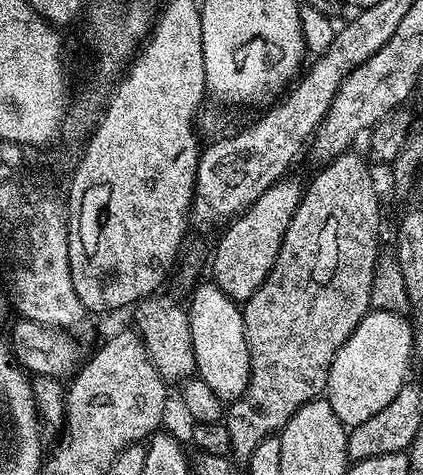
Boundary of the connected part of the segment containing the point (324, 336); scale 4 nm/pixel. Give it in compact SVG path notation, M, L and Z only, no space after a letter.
M355 152L340 153L332 161L322 164L318 168L321 170L314 175L313 182L307 185L301 194L301 202L299 202L298 209L290 221L290 226L287 227L286 234L283 235L278 257L275 259L274 266L271 267L270 274L267 275L263 287L259 287L259 291L255 291L255 295L251 295L251 299L244 302L245 334L251 355L251 379L247 383L247 391L241 399L228 406L227 416L223 421L225 426L229 428L231 443L233 444L231 453L234 458L248 459L251 451L255 451L255 447L259 447L259 443L263 443L263 439L280 434L281 428L291 419L291 415L295 415L295 411L299 411L299 407L303 407L308 401L318 400L324 394L328 383L328 372L331 371L332 360L335 359L336 352L343 347L348 337L359 327L360 321L371 309L373 276L376 271L378 252L383 245L381 242L381 197L377 194L373 173L369 170L370 162L368 160L365 162Z

